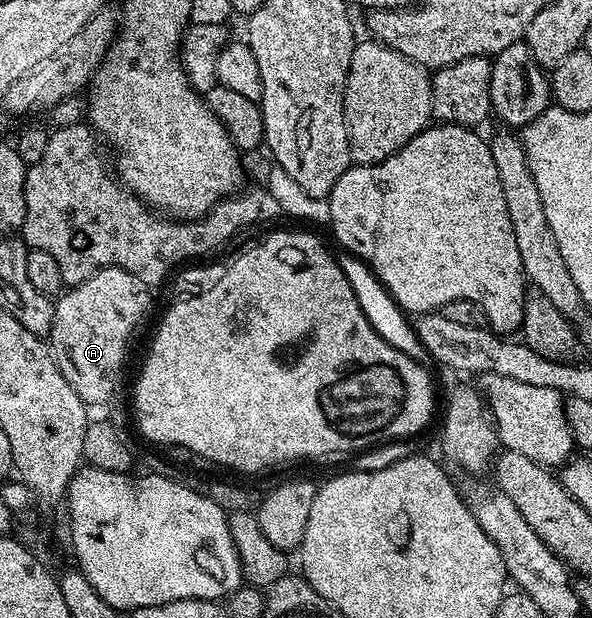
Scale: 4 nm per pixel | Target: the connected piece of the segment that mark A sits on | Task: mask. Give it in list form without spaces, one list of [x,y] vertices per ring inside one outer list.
[[[117,266],[100,270],[90,280],[65,289],[54,302],[54,324],[50,335],[52,355],[56,357],[66,384],[78,392],[89,408],[112,398],[124,374],[124,357],[136,325],[148,310],[150,287],[138,276]]]

